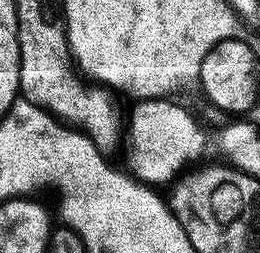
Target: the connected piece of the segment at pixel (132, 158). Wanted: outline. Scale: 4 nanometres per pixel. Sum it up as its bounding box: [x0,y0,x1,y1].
[126,99,200,186]

